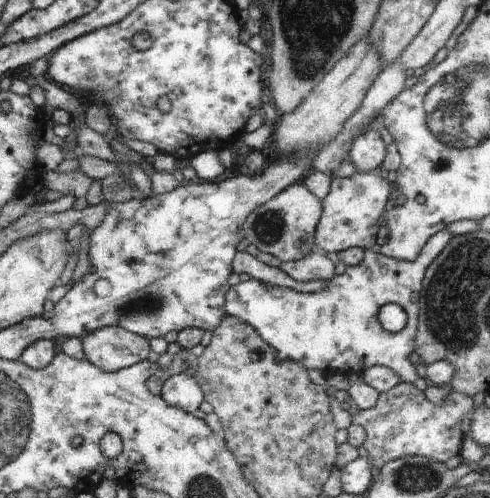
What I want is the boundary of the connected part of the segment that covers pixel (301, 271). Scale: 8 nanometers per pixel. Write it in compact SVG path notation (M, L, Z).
M310 253L297 261L282 261L279 269L299 283L329 281L336 276L335 263L326 254Z

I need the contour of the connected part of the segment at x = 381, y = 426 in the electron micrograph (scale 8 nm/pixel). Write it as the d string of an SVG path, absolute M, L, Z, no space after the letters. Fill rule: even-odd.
M398 383L388 392L379 393L375 406L369 409L360 409L352 416L352 425L360 425L365 430L364 450L367 452L366 458L372 460L376 468L382 468L387 462L401 459L402 457L423 456L435 461L445 463L460 454L463 443L462 428L460 421L465 416L470 416L473 407L472 397L452 392L448 394L442 406L435 406L428 401L424 392L419 391L414 383Z

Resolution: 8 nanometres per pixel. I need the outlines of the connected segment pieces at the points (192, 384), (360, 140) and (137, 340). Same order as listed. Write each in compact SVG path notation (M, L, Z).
M184 373L168 378L162 386L160 396L170 406L179 408L187 413L198 410L205 399L196 379Z
M365 130L349 148L350 162L360 173L372 172L380 166L386 154L386 145L378 131Z
M109 326L81 339L85 359L100 370L113 373L148 358L149 339L121 326Z

